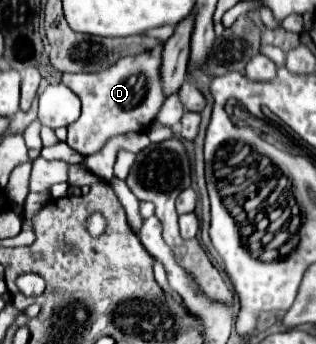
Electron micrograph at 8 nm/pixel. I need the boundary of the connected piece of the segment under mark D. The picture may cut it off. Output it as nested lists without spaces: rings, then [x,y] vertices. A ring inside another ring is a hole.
[[[155,45],[151,51],[121,57],[115,65],[97,73],[65,73],[63,85],[81,99],[81,117],[67,127],[67,145],[87,157],[115,135],[145,131],[167,99],[161,87],[161,53],[163,45]]]

